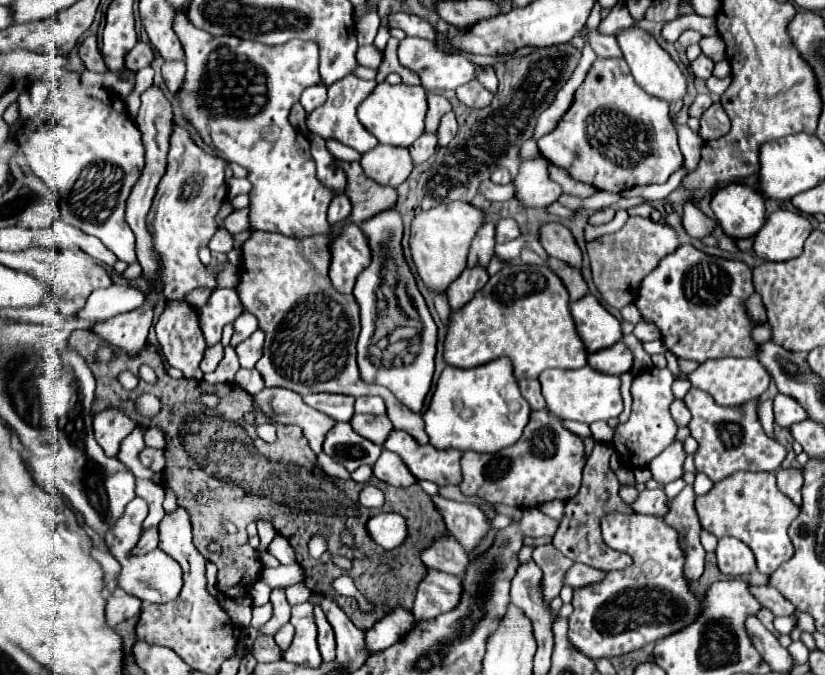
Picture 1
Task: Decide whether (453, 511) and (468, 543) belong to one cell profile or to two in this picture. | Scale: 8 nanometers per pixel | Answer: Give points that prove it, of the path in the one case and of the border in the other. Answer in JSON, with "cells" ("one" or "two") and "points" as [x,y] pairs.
{"cells":"one","points":[[450,524]]}

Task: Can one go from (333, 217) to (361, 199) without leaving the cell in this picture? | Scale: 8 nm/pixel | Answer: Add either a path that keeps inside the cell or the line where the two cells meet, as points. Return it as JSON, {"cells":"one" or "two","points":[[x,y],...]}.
{"cells":"two","points":[[345,194],[352,203],[352,213],[349,219],[347,219],[346,223]]}

